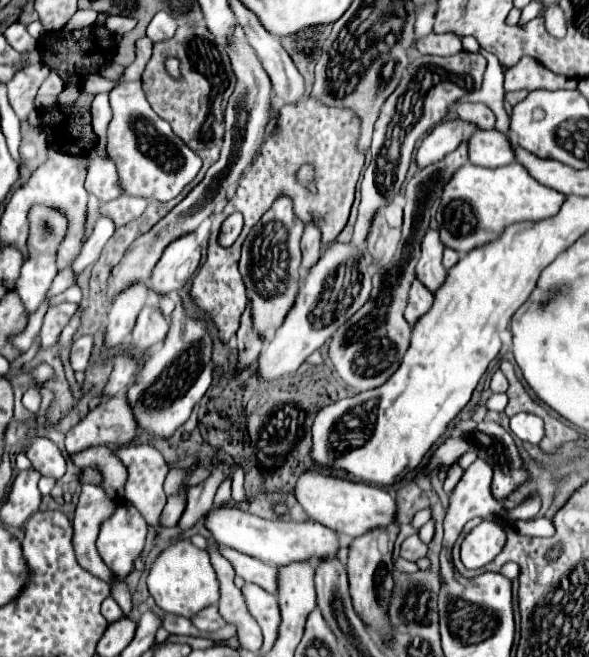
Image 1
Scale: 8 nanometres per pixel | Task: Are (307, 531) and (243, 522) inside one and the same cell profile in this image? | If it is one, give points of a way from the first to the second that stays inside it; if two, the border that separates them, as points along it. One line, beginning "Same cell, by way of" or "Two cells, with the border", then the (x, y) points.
Same cell, by way of (270, 544)

